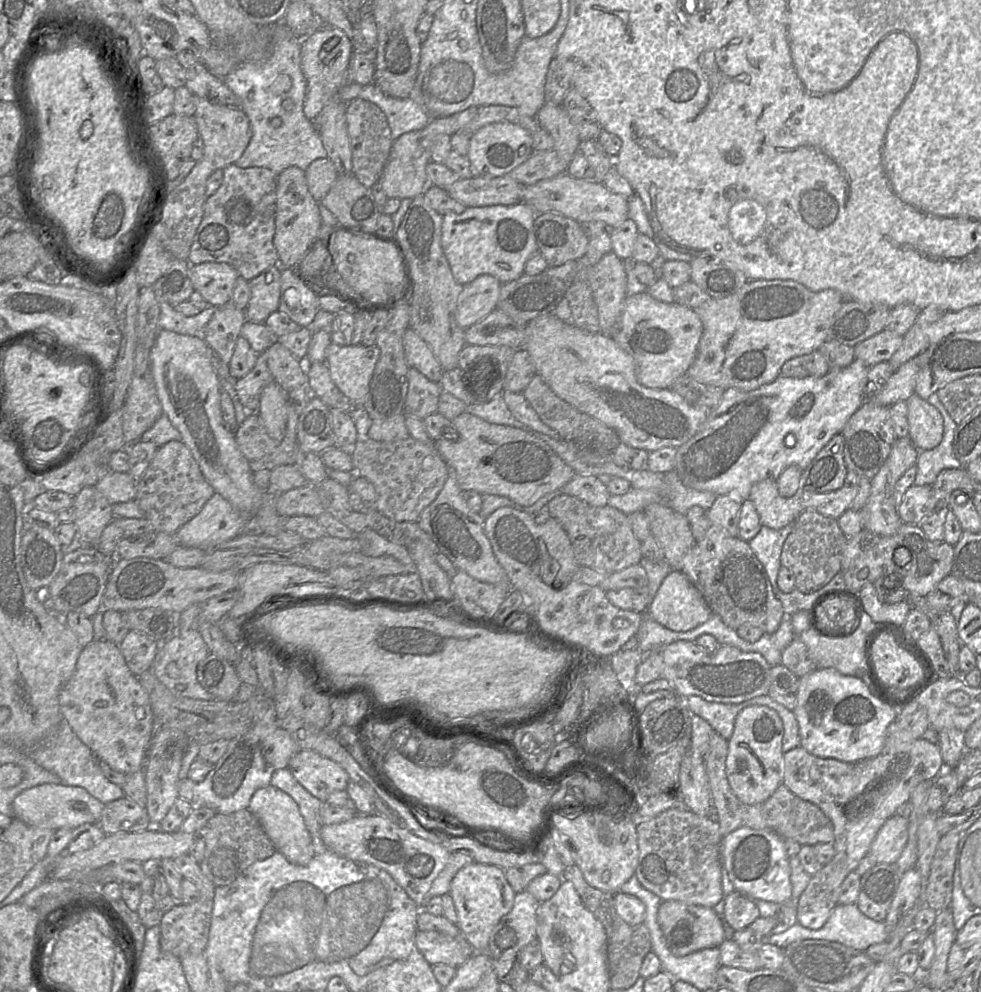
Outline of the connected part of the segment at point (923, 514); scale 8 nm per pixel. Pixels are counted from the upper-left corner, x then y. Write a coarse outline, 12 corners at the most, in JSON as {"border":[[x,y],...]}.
{"border":[[911,486],[897,513],[902,524],[920,525],[937,511],[931,486]]}

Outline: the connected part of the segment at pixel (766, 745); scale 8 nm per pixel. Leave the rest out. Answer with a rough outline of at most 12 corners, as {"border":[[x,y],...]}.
{"border":[[746,707],[728,740],[725,772],[743,804],[782,783],[780,717]]}

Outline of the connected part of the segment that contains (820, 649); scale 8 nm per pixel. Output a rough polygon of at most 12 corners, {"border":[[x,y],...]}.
{"border":[[865,613],[850,635],[812,626],[799,638],[817,669],[865,673],[863,645],[874,622]]}

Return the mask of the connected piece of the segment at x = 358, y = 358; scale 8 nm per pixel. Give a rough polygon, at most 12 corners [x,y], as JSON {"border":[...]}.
{"border":[[330,343],[324,363],[350,400],[364,408],[378,359],[376,346]]}

